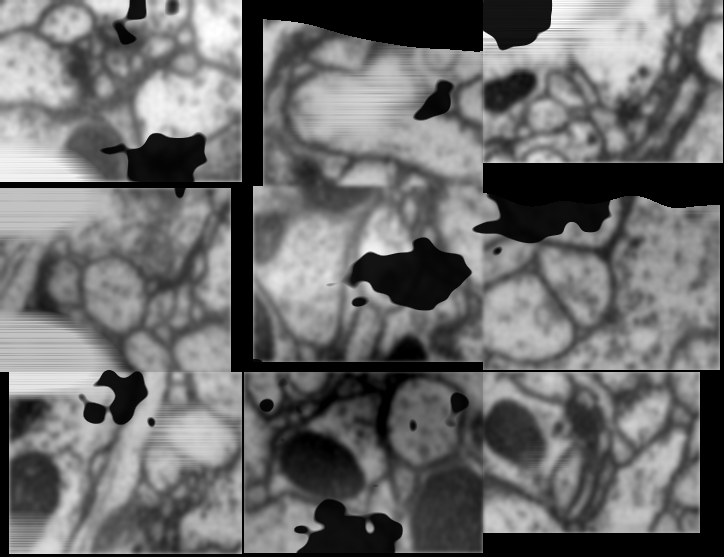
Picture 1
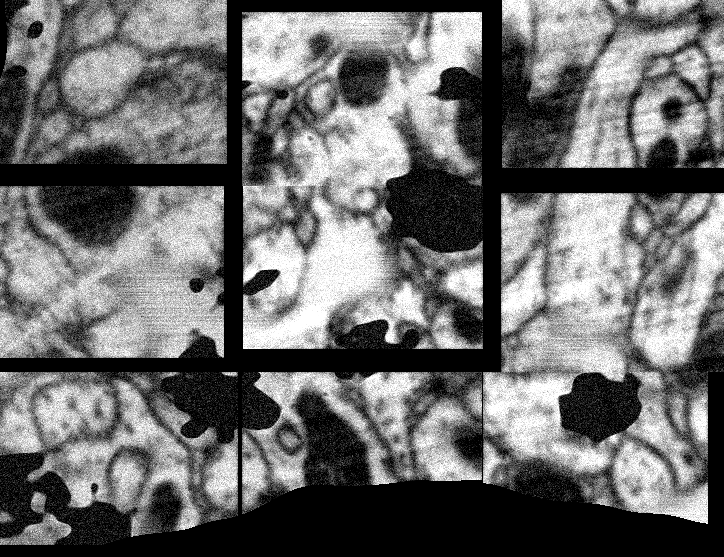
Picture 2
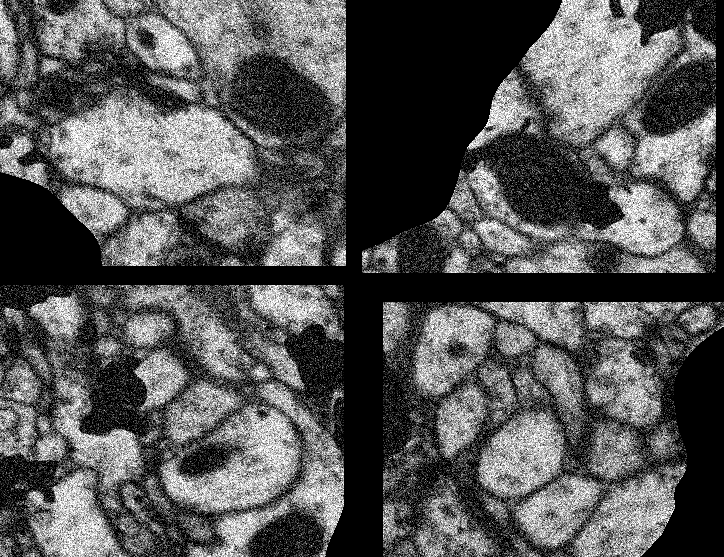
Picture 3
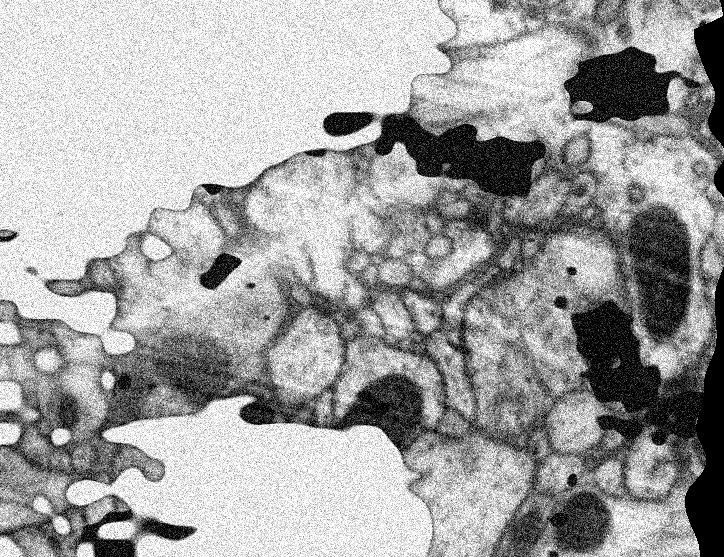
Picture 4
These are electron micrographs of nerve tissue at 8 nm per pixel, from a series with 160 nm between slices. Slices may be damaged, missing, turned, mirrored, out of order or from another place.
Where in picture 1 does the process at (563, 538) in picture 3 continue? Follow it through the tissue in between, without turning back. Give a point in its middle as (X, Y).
(582, 280)

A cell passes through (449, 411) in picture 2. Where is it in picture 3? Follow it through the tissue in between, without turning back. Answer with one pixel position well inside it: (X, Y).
(622, 382)

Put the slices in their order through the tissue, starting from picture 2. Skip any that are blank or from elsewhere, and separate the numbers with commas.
2, 4, 1, 3

